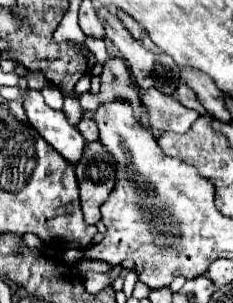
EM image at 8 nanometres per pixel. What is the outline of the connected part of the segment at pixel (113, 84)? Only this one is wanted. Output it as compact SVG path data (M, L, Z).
M108 56L104 62L104 70L100 74L100 90L98 94L80 94L78 102L84 110L96 112L98 106L114 100L126 100L134 108L134 116L140 122L146 114L142 100L140 100L140 88L132 80L132 72L126 66L126 60L120 56Z

